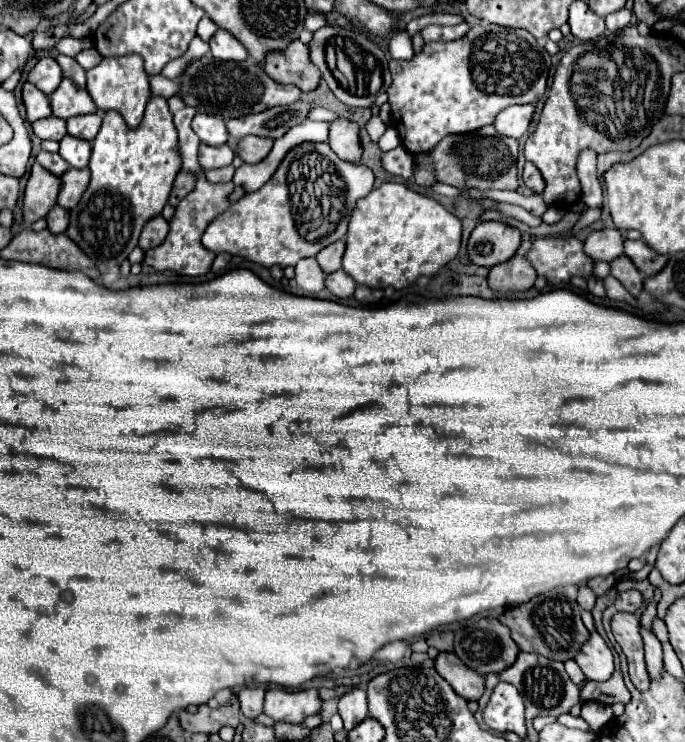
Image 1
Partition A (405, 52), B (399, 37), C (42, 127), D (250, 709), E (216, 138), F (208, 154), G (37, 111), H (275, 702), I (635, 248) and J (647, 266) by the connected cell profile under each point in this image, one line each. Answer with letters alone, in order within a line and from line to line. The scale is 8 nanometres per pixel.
A B
C
D
E
F
G
H
I J

